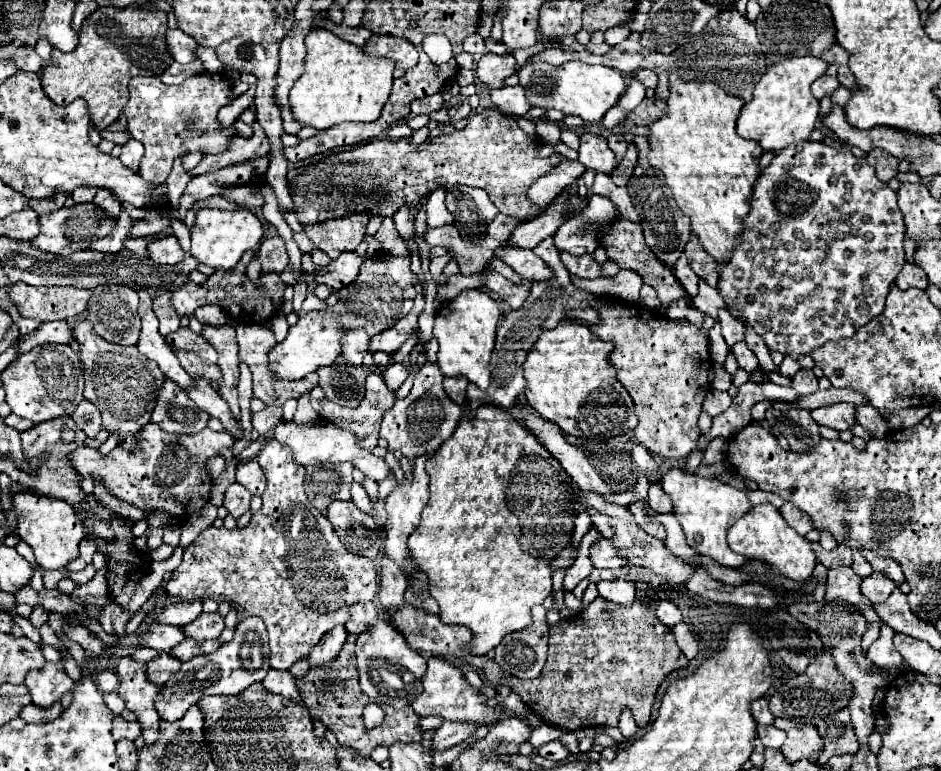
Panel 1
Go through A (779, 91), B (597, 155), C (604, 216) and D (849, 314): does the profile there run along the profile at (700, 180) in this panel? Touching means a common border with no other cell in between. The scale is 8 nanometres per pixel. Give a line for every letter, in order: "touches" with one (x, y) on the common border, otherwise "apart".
A: touches (744, 137)
B: apart
C: apart
D: touches (743, 218)

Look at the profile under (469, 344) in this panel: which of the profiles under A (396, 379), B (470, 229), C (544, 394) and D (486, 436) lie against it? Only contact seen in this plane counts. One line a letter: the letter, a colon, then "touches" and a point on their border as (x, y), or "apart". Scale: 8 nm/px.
A: apart
B: apart
C: apart
D: apart

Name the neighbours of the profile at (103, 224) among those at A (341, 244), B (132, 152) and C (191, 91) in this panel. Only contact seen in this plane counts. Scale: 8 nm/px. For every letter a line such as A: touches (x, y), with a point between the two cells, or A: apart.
A: apart
B: apart
C: apart

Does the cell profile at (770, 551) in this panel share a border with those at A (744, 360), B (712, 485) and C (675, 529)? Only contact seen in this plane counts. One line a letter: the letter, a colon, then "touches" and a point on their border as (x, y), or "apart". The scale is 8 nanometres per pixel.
A: apart
B: touches (726, 535)
C: apart

